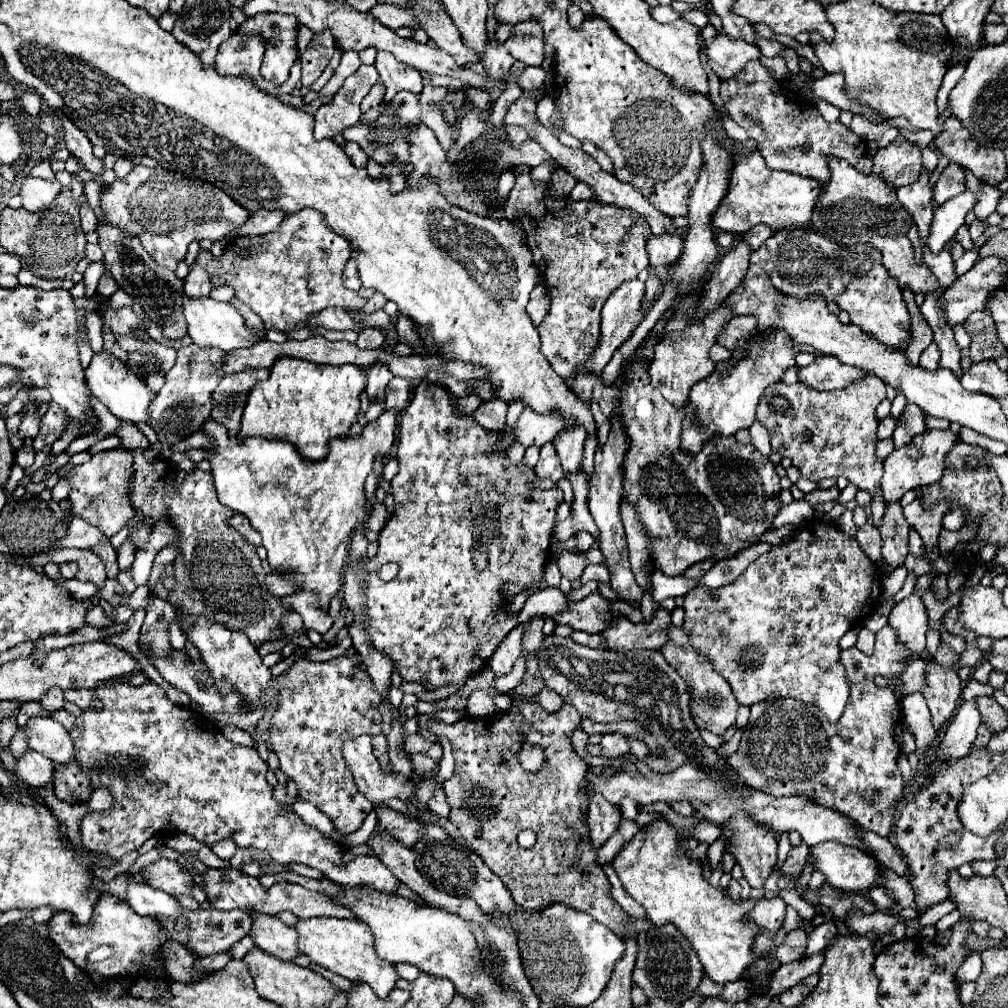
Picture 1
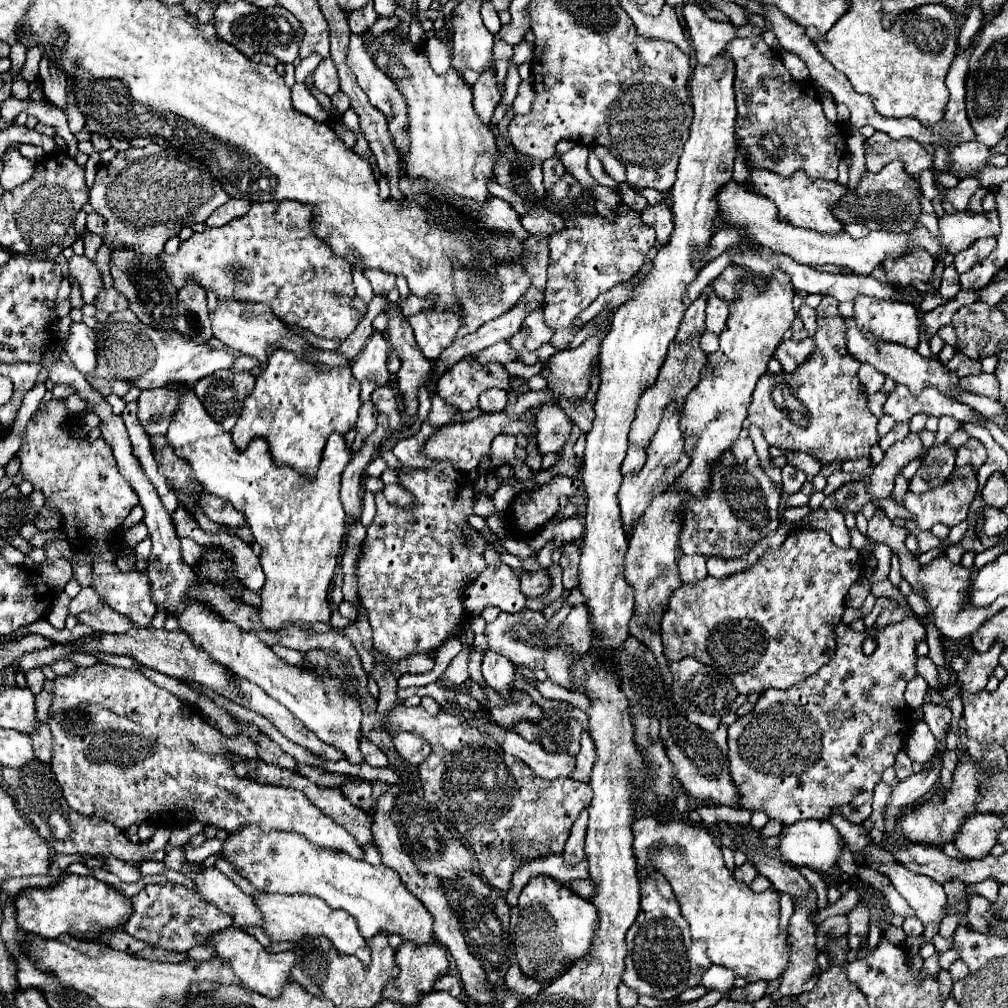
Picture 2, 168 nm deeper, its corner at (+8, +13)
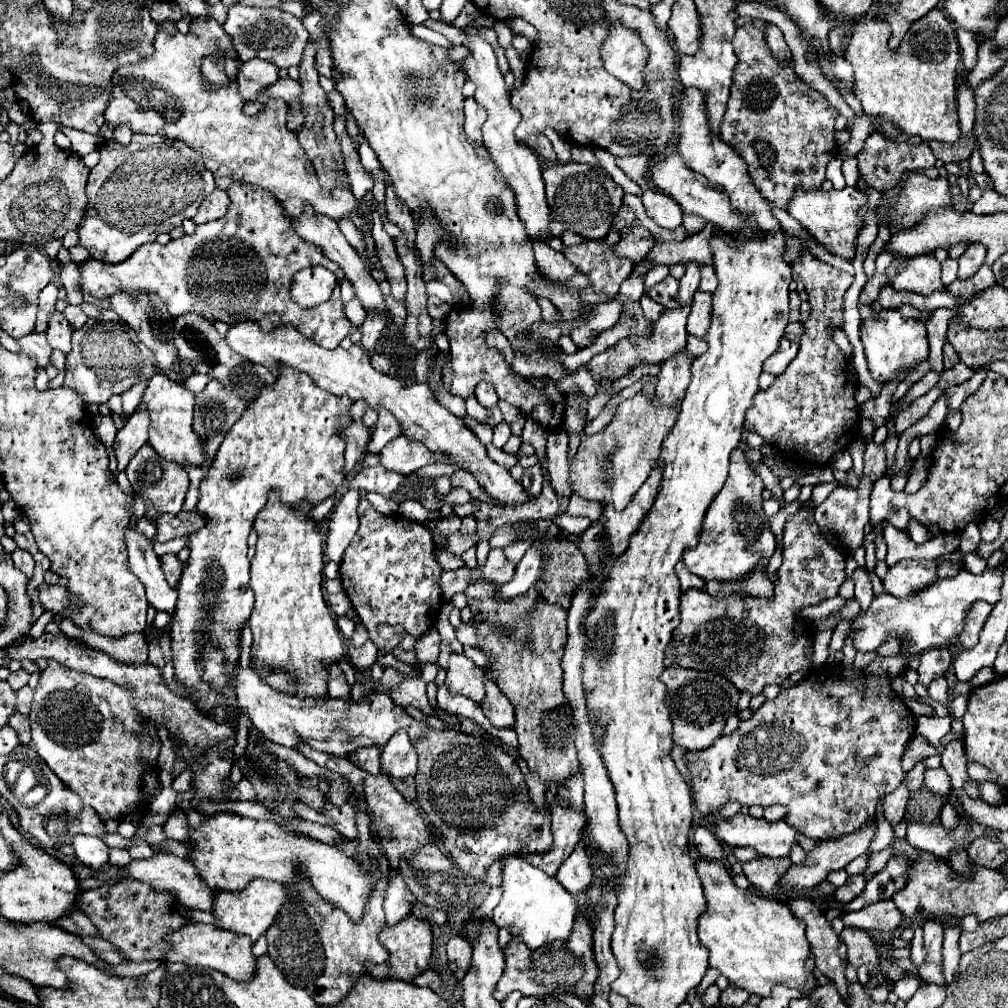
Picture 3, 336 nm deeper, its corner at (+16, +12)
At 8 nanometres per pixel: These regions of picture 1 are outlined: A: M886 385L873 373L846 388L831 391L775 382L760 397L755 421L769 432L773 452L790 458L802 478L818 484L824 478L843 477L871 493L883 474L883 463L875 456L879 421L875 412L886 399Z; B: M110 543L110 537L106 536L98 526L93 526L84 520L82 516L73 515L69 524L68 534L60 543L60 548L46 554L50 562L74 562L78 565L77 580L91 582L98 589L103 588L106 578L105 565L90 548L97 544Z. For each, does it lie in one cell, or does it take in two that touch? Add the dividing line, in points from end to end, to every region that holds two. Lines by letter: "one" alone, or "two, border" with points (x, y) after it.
A: one
B: two, border (61, 547), (75, 547), (89, 549)

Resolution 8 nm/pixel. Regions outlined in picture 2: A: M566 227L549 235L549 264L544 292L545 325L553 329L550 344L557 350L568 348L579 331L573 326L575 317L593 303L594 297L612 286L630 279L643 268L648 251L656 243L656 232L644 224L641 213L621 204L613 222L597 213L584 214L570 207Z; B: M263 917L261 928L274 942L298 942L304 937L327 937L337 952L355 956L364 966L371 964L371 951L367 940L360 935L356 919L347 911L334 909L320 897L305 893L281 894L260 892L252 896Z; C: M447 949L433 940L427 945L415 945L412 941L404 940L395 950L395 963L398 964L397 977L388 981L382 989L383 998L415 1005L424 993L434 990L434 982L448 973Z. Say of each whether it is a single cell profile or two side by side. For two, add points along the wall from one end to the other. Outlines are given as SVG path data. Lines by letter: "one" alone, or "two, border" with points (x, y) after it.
A: one
B: one
C: one

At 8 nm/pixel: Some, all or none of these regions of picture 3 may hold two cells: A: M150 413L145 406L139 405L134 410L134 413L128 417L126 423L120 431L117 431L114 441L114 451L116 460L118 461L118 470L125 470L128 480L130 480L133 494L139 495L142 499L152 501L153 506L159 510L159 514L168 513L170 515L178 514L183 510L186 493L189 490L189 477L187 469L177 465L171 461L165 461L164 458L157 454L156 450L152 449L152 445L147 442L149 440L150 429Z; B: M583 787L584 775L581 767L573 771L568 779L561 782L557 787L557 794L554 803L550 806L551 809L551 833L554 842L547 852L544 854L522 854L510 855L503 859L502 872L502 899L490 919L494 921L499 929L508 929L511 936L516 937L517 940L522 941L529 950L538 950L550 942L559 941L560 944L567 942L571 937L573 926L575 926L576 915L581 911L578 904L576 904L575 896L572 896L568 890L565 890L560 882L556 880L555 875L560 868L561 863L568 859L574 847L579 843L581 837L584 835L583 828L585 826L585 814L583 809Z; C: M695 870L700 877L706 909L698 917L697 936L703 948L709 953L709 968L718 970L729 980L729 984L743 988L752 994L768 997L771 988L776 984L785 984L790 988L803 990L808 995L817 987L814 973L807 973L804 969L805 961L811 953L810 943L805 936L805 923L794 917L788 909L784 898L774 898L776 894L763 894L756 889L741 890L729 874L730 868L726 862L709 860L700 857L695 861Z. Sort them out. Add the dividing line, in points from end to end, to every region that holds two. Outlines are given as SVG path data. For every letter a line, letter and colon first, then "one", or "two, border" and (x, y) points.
A: two, border (146, 443), (135, 452), (124, 467), (125, 469)
B: two, border (518, 856), (536, 867), (554, 877)
C: one

